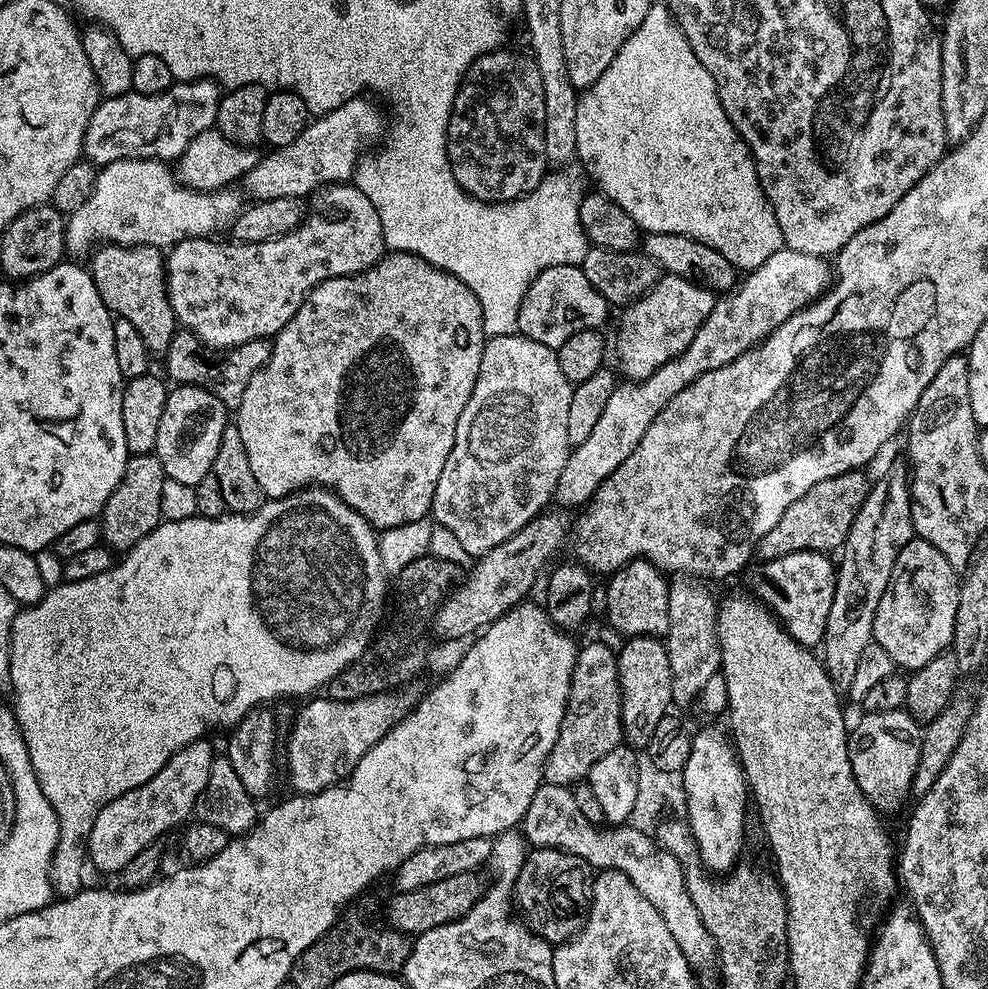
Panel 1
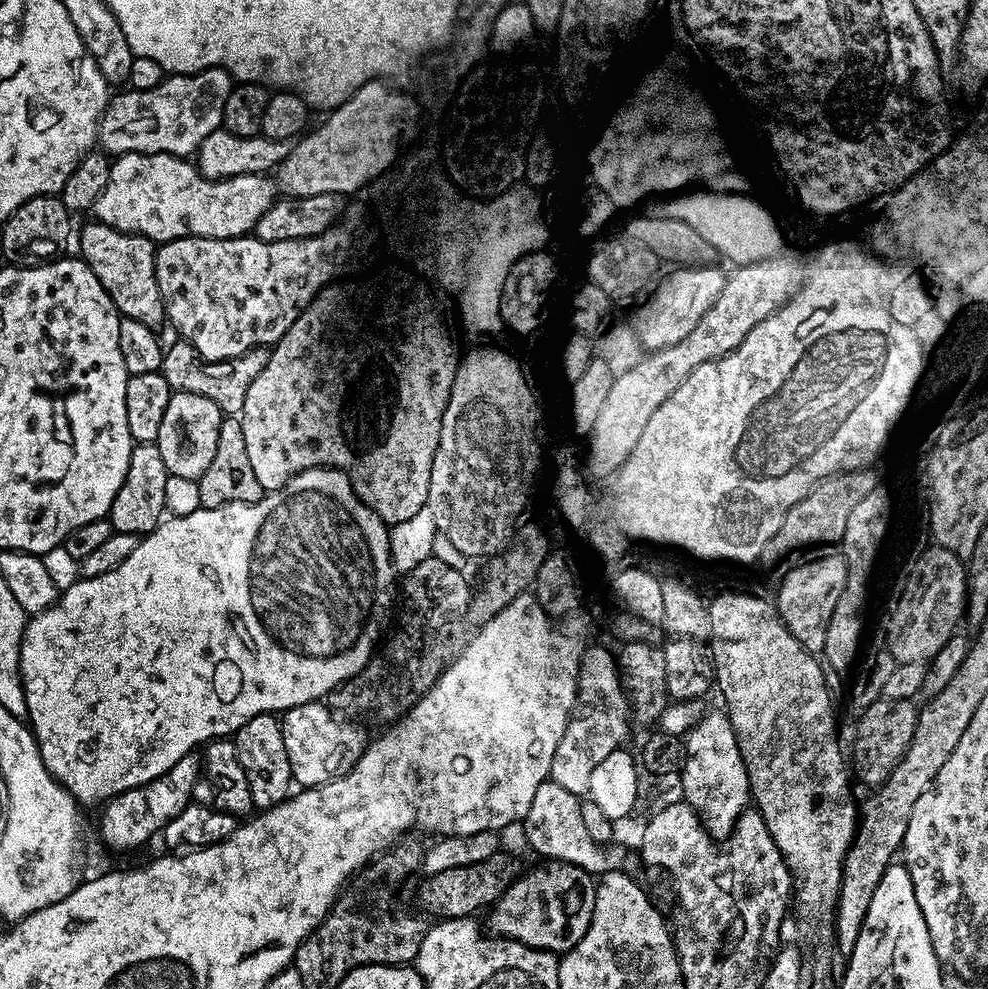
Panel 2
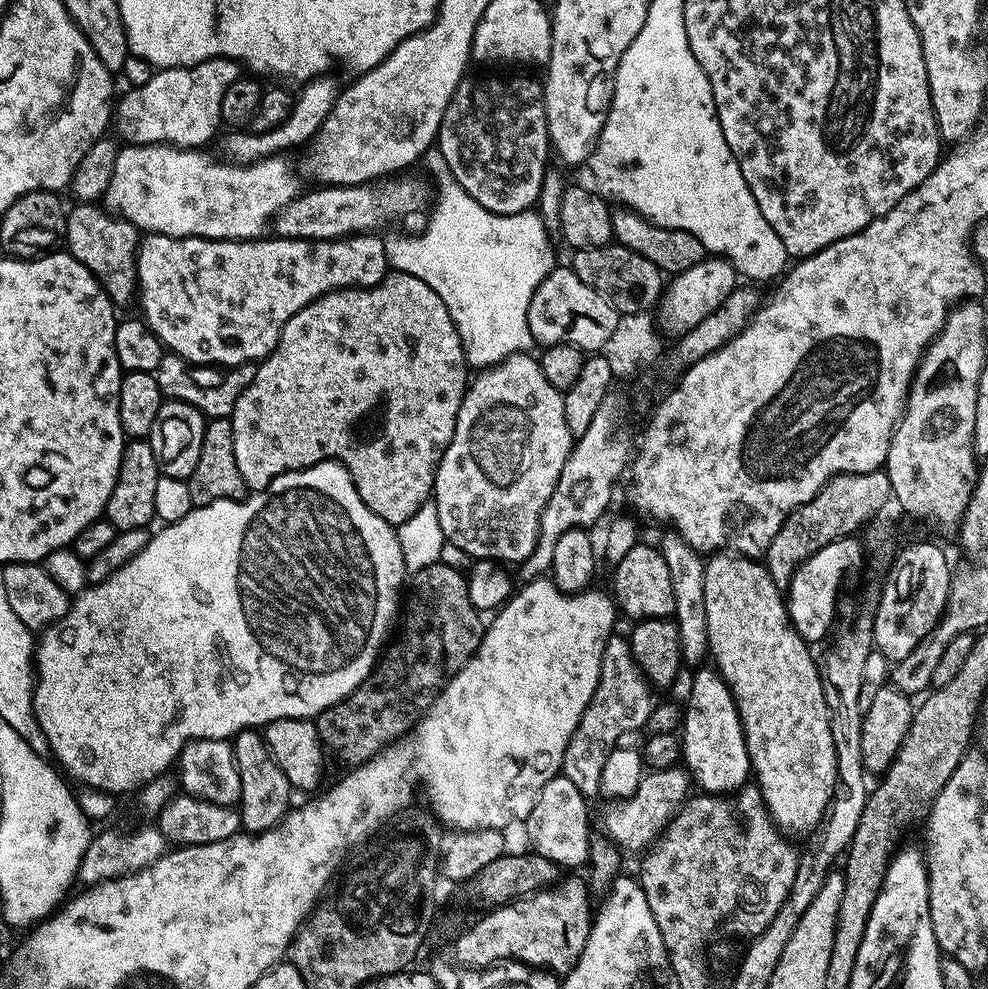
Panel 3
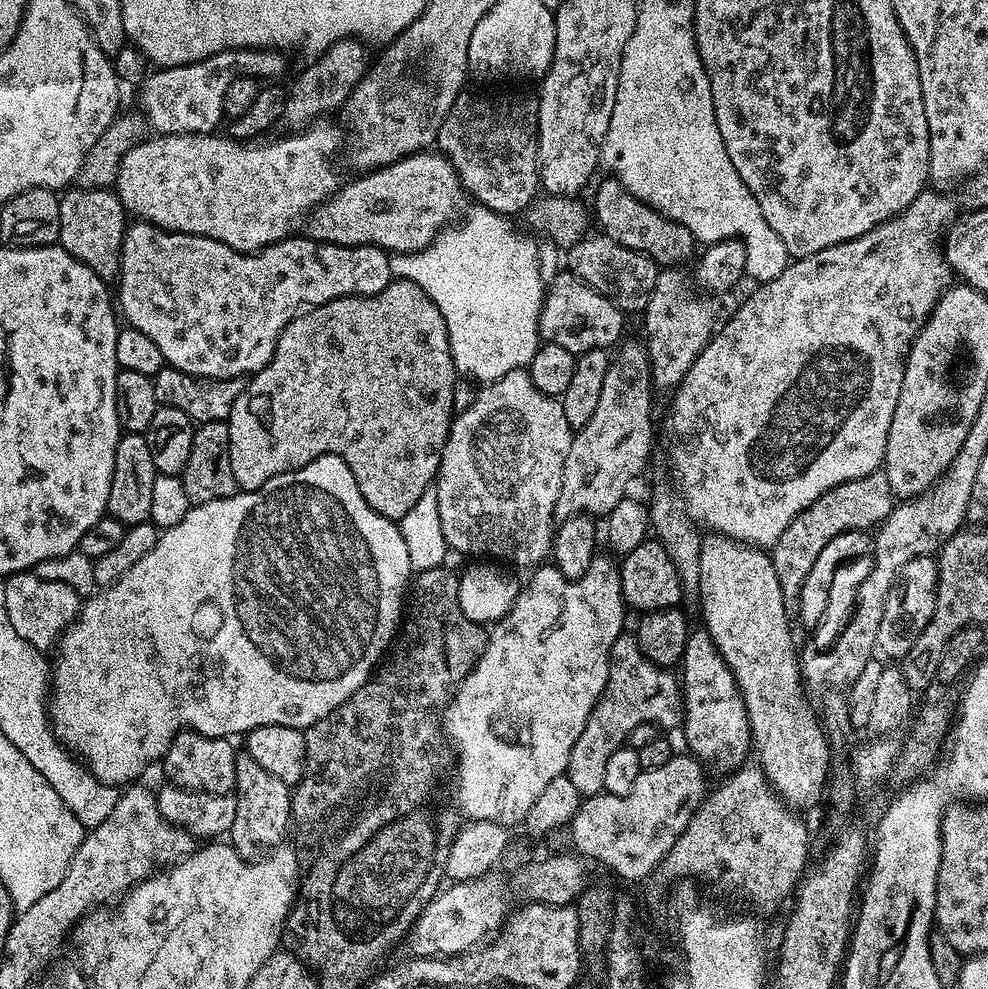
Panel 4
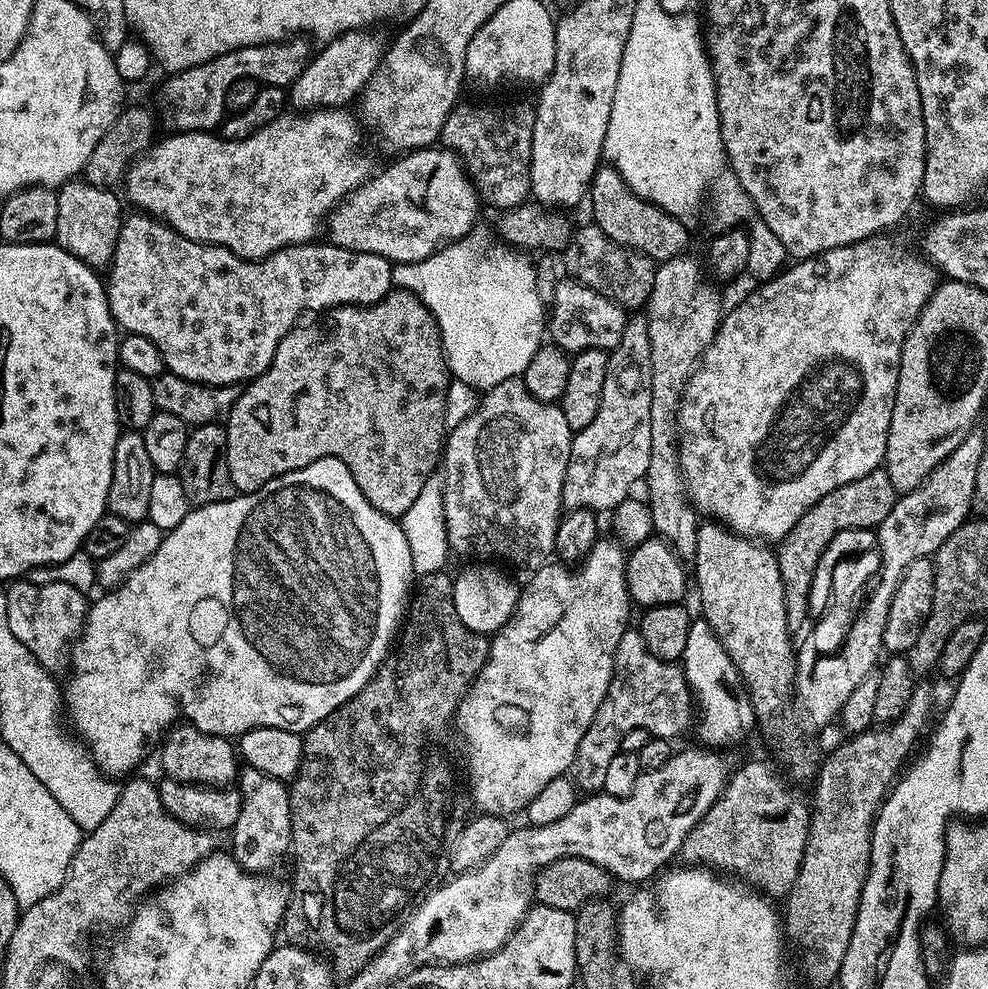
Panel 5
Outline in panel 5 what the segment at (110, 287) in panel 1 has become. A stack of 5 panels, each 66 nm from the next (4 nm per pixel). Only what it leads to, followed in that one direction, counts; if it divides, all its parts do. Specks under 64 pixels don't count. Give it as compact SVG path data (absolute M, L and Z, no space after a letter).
M67 180L56 192L58 198L58 230L55 243L93 270L107 269L112 262L114 246L122 223L120 200L115 191L94 186L89 180Z

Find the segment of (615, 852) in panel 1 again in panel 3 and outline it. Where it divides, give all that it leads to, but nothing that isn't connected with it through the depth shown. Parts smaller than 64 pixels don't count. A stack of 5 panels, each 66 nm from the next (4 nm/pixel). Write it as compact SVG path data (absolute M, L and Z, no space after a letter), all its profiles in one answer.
M563 774L553 776L546 786L542 786L542 794L538 794L538 802L534 802L534 810L530 810L526 821L528 840L532 843L531 851L542 858L550 858L564 870L580 870L588 862L588 837L590 829L584 825L584 804L586 797Z

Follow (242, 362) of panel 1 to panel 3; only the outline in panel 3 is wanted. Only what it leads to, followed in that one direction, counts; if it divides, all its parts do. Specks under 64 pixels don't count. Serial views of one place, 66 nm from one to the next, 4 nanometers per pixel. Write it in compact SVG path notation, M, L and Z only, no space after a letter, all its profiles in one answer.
M165 354L162 362L158 362L154 373L161 397L169 401L180 401L196 407L205 418L231 417L234 406L244 395L246 386L254 382L257 365L240 364L237 368L223 368L220 366L196 366L183 360L175 354Z

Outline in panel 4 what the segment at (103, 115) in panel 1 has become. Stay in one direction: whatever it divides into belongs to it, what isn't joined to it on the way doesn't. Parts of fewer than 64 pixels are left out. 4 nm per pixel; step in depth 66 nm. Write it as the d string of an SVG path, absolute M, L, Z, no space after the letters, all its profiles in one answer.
M231 48L193 64L160 68L139 85L139 111L147 127L156 134L177 136L191 132L215 133L220 120L225 119L222 98L230 82L243 76L253 76L261 82L275 81L280 78L276 76L282 75L288 68L288 60L284 56L287 55L275 48Z

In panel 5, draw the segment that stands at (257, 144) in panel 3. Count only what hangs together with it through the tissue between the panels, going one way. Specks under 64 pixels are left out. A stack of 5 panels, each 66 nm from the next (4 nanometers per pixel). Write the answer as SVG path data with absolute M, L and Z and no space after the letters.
M353 30L334 36L309 60L306 70L290 86L290 104L296 110L344 108L367 88L370 78L384 60L386 40L376 30Z

